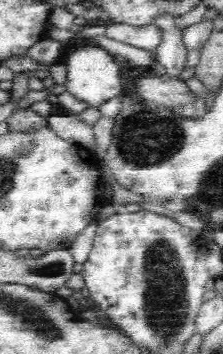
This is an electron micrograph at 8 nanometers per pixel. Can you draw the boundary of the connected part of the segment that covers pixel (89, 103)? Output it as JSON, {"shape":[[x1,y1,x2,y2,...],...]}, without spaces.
{"shape":[[87,45,79,47,67,58,67,78,64,82,65,92,71,94,77,102,83,102,87,108,99,108,112,98,120,97,120,67,109,53,100,47]]}

